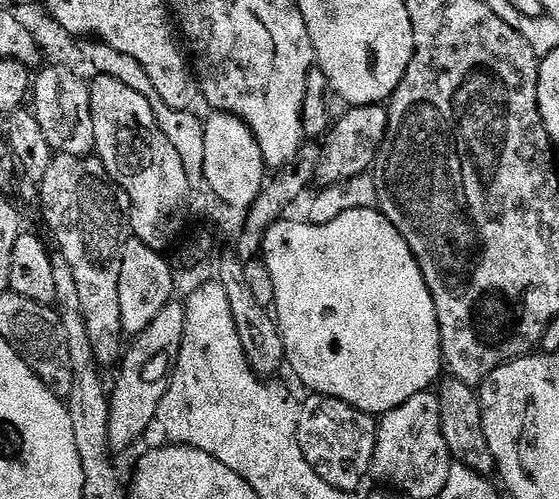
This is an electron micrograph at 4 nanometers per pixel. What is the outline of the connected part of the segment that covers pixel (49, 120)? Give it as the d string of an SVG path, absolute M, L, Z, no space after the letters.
M60 64L43 68L35 73L32 82L30 108L36 114L38 126L42 126L42 134L46 134L46 142L50 142L53 153L62 156L93 155L96 151L96 138L94 114L90 110L89 81L84 81L78 73Z

